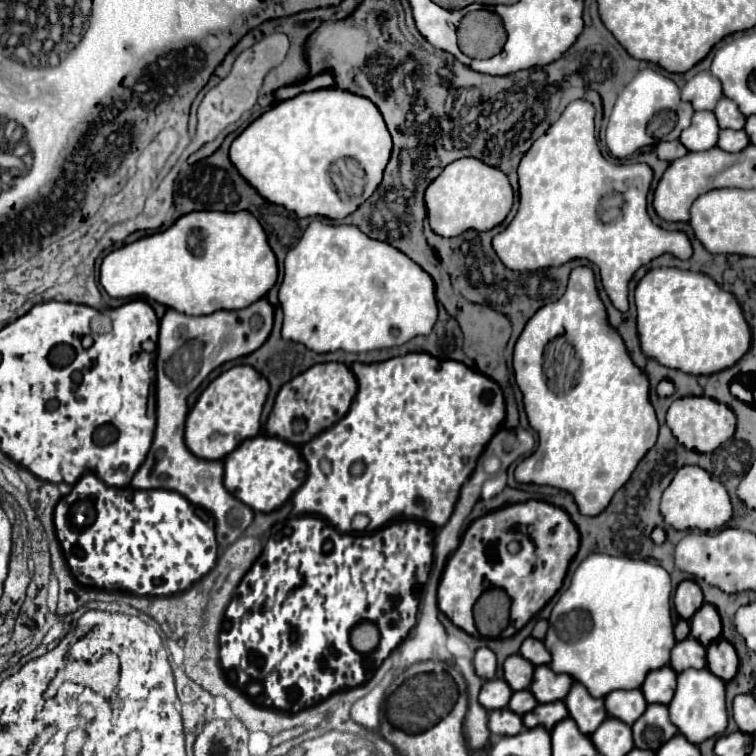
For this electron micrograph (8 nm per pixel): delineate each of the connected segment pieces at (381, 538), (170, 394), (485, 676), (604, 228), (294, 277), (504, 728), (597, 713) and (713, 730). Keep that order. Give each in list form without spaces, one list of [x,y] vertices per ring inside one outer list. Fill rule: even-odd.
[[[299,516],[277,522],[263,554],[237,586],[227,610],[223,632],[217,634],[219,666],[227,686],[235,686],[251,704],[301,712],[323,702],[327,696],[361,686],[373,676],[379,664],[391,654],[363,656],[349,646],[349,630],[359,620],[379,624],[381,630],[395,626],[395,648],[401,636],[415,626],[421,588],[433,562],[433,532],[427,524],[399,520],[371,534],[339,534],[323,518]]]
[[[261,298],[243,310],[233,312],[213,312],[211,316],[187,316],[177,310],[167,310],[157,340],[157,430],[151,450],[135,472],[131,486],[149,490],[165,488],[175,490],[189,502],[207,508],[215,518],[215,536],[221,548],[231,546],[253,520],[253,510],[243,506],[237,498],[227,494],[223,486],[223,462],[221,460],[201,460],[195,458],[183,440],[185,416],[187,416],[187,396],[215,370],[219,364],[237,360],[255,352],[269,336],[273,328],[273,308]]]
[[[479,648],[479,650],[475,652],[473,666],[475,666],[475,674],[477,674],[481,680],[493,680],[493,678],[495,678],[497,660],[495,660],[495,654],[493,654],[489,648]]]
[[[585,100],[571,102],[559,120],[547,130],[545,136],[535,140],[531,150],[521,158],[521,164],[517,168],[519,174],[519,210],[511,224],[493,238],[493,250],[501,258],[501,262],[515,272],[523,270],[539,270],[549,266],[563,266],[569,260],[575,258],[587,258],[599,268],[603,288],[607,296],[611,298],[613,306],[619,312],[627,312],[629,300],[627,300],[627,286],[633,274],[649,264],[653,258],[659,258],[663,254],[673,254],[675,258],[687,260],[691,258],[691,242],[683,232],[667,232],[651,222],[647,216],[647,192],[651,188],[653,172],[647,164],[633,164],[633,166],[617,166],[603,158],[597,138],[595,138],[595,110]],[[605,194],[619,194],[625,202],[625,212],[619,220],[603,222],[599,216],[599,204],[601,196]]]
[[[311,222],[303,238],[285,258],[285,276],[279,288],[283,308],[283,338],[299,342],[317,354],[325,352],[371,352],[403,346],[415,336],[431,334],[437,320],[437,300],[431,276],[403,252],[385,242],[367,238],[357,226],[329,226]]]
[[[491,710],[489,712],[489,730],[495,736],[515,736],[523,730],[523,722],[519,714],[511,714],[511,710]]]
[[[579,682],[571,686],[565,698],[565,706],[569,710],[569,716],[579,726],[579,730],[587,736],[593,734],[601,726],[601,722],[607,718],[603,698],[591,698],[591,694],[587,694],[587,688]]]
[[[707,668],[681,672],[677,676],[675,696],[669,702],[669,718],[691,744],[701,744],[707,738],[723,734],[727,728],[725,682],[721,678],[715,678],[715,674],[711,674]]]

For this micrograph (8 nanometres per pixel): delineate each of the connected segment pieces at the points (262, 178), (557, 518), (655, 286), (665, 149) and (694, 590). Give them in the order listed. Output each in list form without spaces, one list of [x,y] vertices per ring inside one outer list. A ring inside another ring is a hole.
[[[323,88],[315,92],[303,92],[291,100],[277,102],[269,112],[261,114],[255,122],[251,122],[231,144],[229,158],[237,172],[269,202],[283,206],[295,212],[299,218],[307,216],[325,216],[331,220],[341,220],[353,214],[381,184],[383,170],[391,156],[391,136],[379,114],[377,106],[351,92],[339,88]],[[341,158],[351,158],[357,162],[357,168],[363,170],[363,186],[357,190],[347,190],[347,180],[343,182],[343,196],[337,192],[331,178],[331,164]]]
[[[529,500],[529,502],[521,502],[521,504],[513,504],[513,506],[499,508],[495,512],[489,512],[489,514],[477,518],[467,528],[467,532],[463,534],[461,546],[447,560],[447,566],[445,566],[441,582],[439,582],[439,604],[437,606],[457,628],[465,630],[471,636],[478,637],[479,633],[473,616],[473,607],[477,596],[481,596],[483,590],[493,588],[493,586],[503,588],[511,596],[511,620],[509,620],[507,630],[504,630],[501,636],[503,638],[511,637],[517,630],[521,630],[561,588],[567,566],[569,566],[571,558],[575,556],[577,548],[579,548],[579,532],[563,508],[557,508],[557,506],[539,502],[539,500]],[[509,542],[519,542],[521,550],[517,554],[507,554]]]
[[[649,270],[635,288],[635,306],[643,354],[667,368],[695,376],[715,374],[733,366],[749,350],[751,330],[739,302],[701,272]]]
[[[675,140],[675,142],[659,142],[659,144],[655,146],[655,152],[657,152],[657,158],[659,158],[659,160],[673,162],[673,160],[685,156],[685,154],[687,154],[687,148],[685,148],[679,140]]]
[[[683,580],[677,586],[677,590],[675,590],[673,606],[675,606],[675,612],[683,620],[691,620],[693,614],[695,614],[695,610],[699,610],[699,606],[703,606],[701,588],[693,580]]]

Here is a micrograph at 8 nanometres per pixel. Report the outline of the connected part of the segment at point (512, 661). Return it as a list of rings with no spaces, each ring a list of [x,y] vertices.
[[[513,654],[505,660],[503,664],[505,670],[505,680],[511,686],[513,692],[517,690],[525,690],[531,684],[531,674],[535,670],[535,666],[531,666],[531,662],[527,662],[521,654]]]

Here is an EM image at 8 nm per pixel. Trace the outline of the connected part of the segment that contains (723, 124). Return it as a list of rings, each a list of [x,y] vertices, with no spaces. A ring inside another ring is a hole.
[[[721,98],[719,104],[715,106],[713,114],[717,116],[717,122],[719,122],[719,128],[725,130],[725,128],[731,128],[731,130],[741,130],[745,126],[745,116],[739,112],[739,108],[735,106],[735,102],[731,102],[729,98]]]

